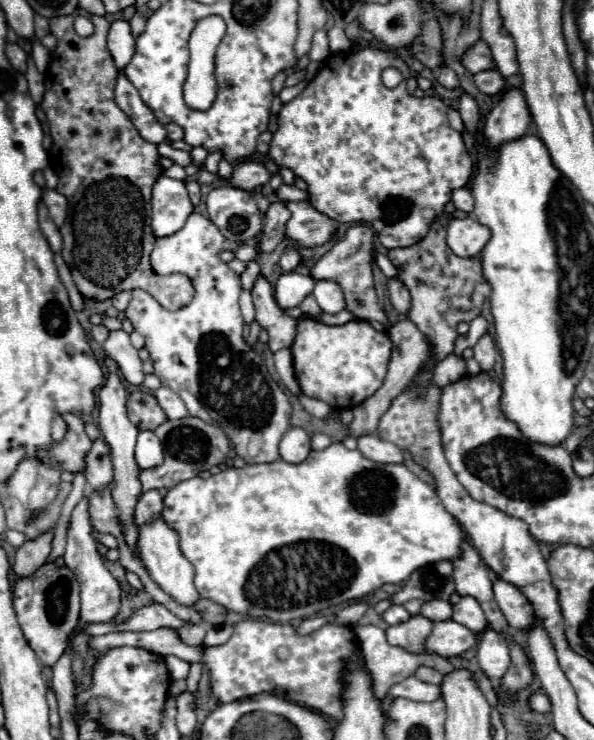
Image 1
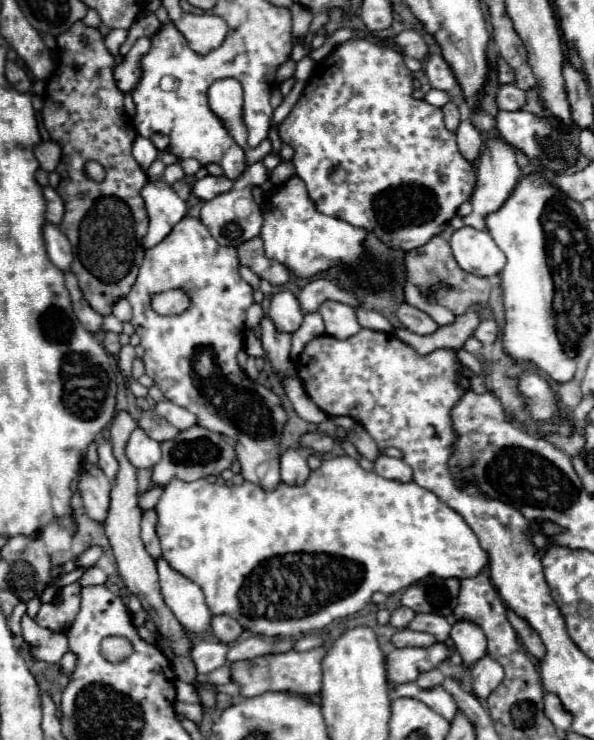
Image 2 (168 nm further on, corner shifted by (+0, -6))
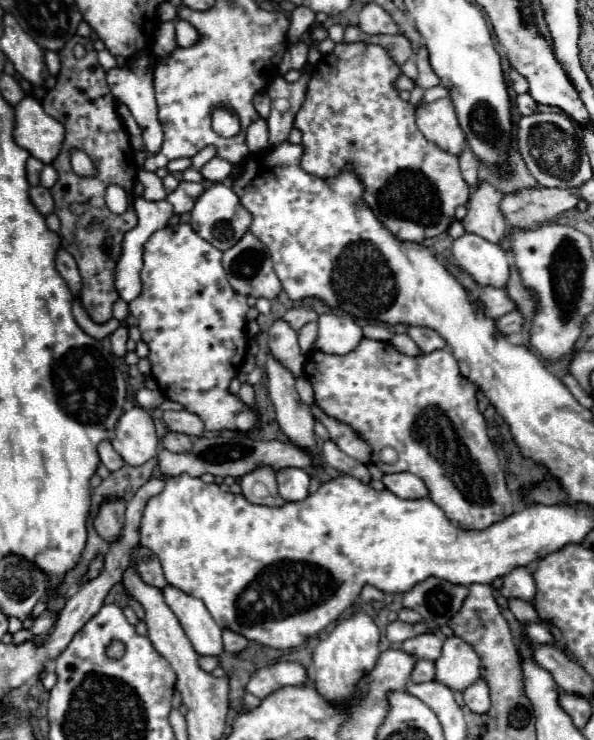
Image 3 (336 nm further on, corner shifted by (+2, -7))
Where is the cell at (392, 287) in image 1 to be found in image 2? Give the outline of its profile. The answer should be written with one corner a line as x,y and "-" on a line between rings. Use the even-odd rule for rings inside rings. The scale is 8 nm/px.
401,304
399,312
397,312
397,318
403,322
403,326
413,332
413,334
419,334
419,336
429,336
433,334
439,324
435,320
431,320
425,312
409,306
409,304

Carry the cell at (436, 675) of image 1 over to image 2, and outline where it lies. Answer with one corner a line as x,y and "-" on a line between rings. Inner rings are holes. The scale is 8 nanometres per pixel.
433,668
433,670
427,670
427,672
421,672
419,678
417,678
417,686
421,688
433,688
433,686
439,686
443,684
445,676
439,668

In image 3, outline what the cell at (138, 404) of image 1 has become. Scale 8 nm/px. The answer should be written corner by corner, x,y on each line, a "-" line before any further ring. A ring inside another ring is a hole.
167,431
163,435
163,447
173,451
173,453
183,453
187,449
191,449
191,437
189,435
183,435
183,433
173,433
173,431

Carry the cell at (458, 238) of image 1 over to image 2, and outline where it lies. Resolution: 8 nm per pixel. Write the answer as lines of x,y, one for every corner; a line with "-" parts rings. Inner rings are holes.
471,226
455,230
451,250
459,266
475,276
495,278
505,266
505,254
495,246
493,238
485,230
475,230

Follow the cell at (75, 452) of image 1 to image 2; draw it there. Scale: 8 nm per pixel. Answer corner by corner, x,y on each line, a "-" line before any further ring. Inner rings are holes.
83,462
81,474
79,474
79,492
83,496
85,510
91,520
105,522
109,512
109,494
111,494
113,482
89,462

